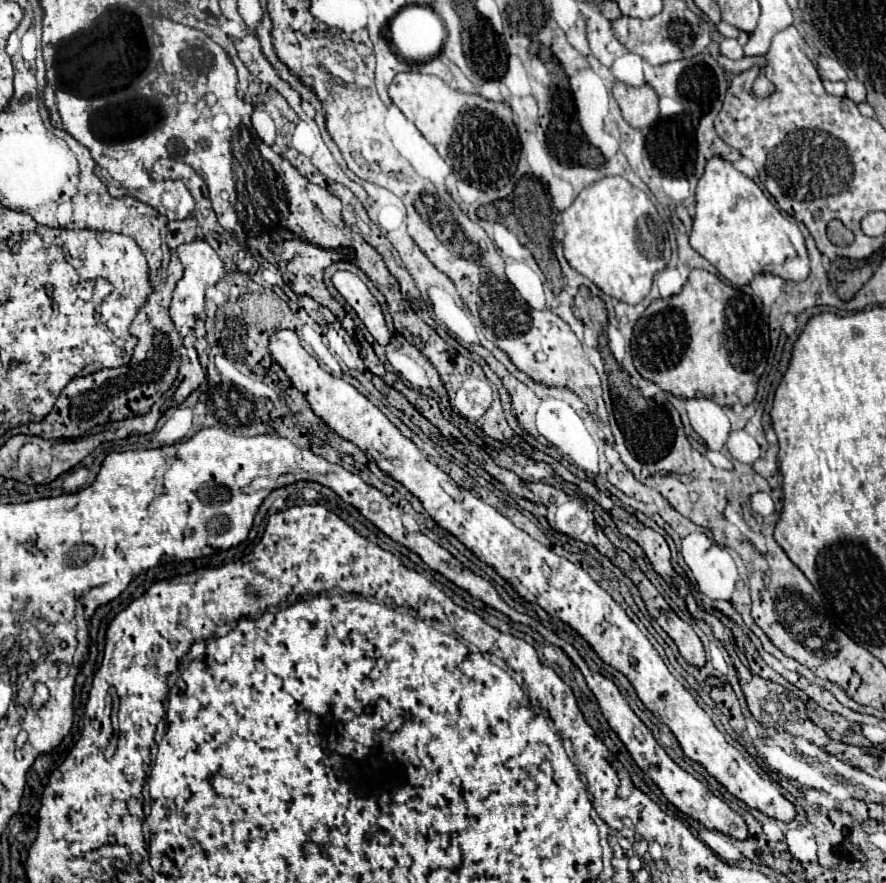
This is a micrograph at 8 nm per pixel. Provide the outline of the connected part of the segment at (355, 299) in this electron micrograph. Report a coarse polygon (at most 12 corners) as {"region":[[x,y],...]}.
{"region":[[350,271],[332,277],[370,335],[388,345],[380,303]]}

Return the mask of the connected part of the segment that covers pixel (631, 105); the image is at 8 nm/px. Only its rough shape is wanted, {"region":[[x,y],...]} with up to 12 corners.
{"region":[[614,85],[622,117],[634,129],[660,119],[654,89]]}

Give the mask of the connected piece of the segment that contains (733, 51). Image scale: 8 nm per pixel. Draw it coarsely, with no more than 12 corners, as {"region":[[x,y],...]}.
{"region":[[722,39],[720,53],[742,59],[744,49],[736,39]]}

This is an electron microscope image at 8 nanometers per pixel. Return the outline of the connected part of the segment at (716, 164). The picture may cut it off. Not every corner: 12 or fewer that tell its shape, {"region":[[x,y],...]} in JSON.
{"region":[[720,157],[690,245],[738,287],[804,281],[798,225]]}

